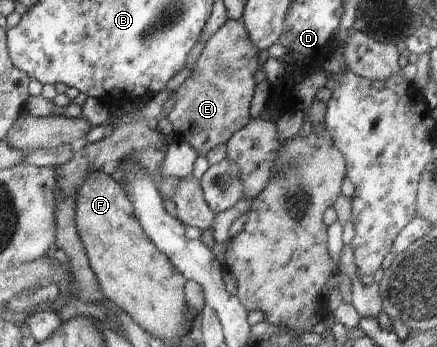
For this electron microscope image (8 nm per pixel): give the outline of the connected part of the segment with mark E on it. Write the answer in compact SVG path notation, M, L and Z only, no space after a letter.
M229 17L225 25L206 42L191 76L173 93L177 101L167 118L173 125L176 141L187 143L197 156L206 156L215 147L226 145L237 131L249 123L250 104L257 86L254 76L259 67L262 67L258 56L259 51L250 43L242 23Z

